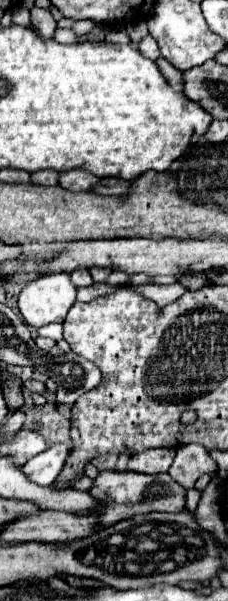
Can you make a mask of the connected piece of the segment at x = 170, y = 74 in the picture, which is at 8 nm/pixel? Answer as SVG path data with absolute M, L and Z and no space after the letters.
M158 58L156 60L156 66L160 68L162 76L166 78L166 82L176 90L176 92L182 92L182 72L176 70L166 58Z

